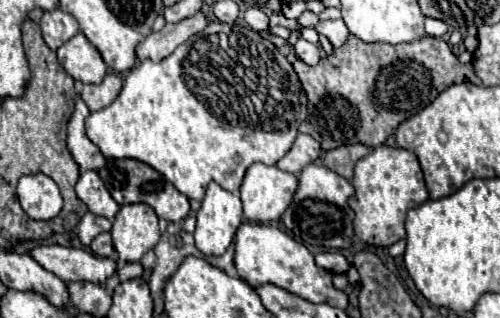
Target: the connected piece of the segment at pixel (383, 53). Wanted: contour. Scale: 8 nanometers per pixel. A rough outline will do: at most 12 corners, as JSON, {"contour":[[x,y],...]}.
{"contour":[[350,35],[316,67],[300,133],[378,147],[458,83],[444,39]]}

